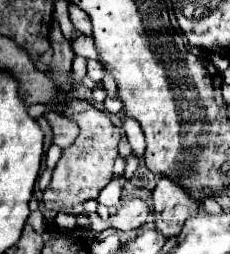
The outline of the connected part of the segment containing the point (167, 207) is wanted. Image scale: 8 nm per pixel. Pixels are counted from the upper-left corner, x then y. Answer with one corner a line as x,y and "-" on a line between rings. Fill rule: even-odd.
162,177
152,193
154,203
154,223
158,233
164,237
176,237
188,217
200,211
198,203
174,181

